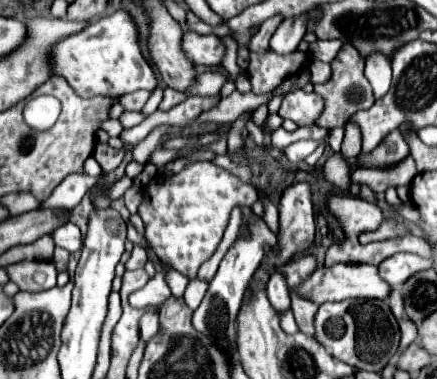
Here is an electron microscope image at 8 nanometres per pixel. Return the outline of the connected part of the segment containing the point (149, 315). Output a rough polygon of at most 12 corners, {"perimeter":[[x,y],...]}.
{"perimeter":[[159,308],[140,319],[140,337],[147,343],[159,331]]}

